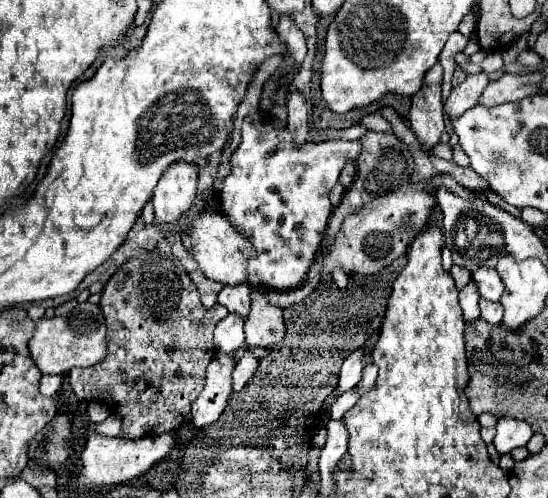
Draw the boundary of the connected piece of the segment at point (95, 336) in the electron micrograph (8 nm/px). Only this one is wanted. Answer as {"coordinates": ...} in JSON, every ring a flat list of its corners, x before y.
{"coordinates":[[83,302,71,314,41,318,35,322,29,354,41,374,65,374,73,366,93,366,105,358,105,320,97,304]]}

